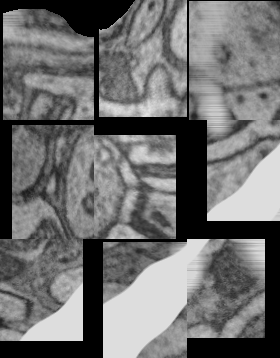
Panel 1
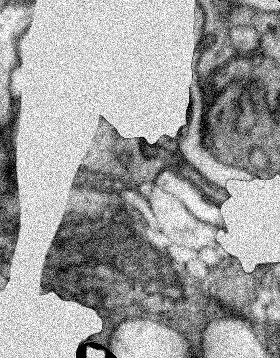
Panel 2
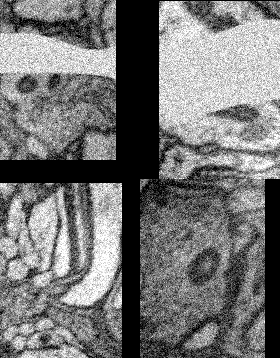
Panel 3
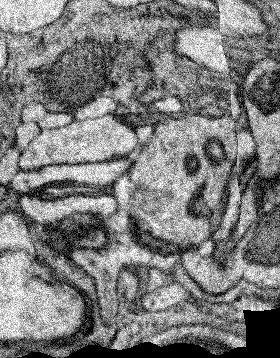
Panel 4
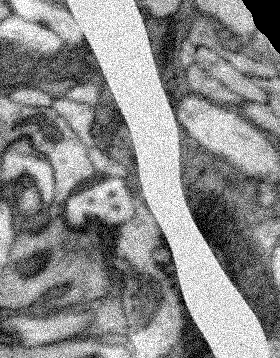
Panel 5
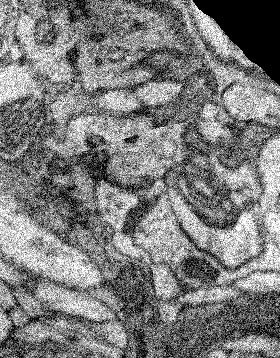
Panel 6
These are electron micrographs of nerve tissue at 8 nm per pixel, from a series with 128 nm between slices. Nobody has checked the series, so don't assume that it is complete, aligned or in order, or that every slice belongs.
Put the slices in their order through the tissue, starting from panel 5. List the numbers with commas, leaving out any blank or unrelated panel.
5, 6, 1, 4, 2, 3

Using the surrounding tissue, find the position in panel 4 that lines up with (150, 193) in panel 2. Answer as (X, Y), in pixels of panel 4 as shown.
(139, 125)

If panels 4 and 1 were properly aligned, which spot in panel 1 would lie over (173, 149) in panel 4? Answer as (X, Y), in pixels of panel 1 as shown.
(94, 223)

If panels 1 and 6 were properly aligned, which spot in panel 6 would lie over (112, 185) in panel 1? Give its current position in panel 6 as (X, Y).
(142, 175)

